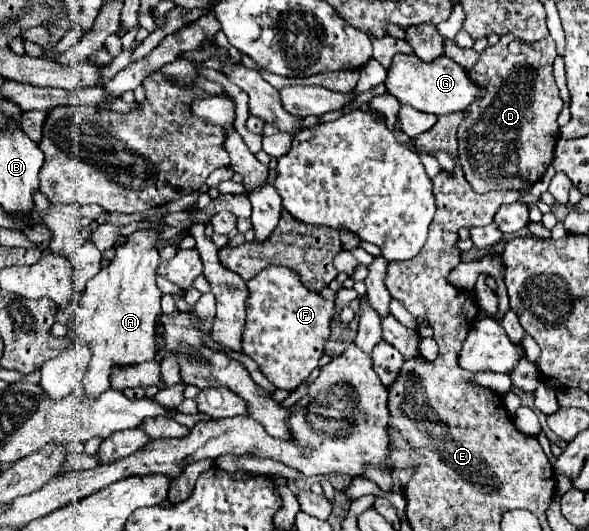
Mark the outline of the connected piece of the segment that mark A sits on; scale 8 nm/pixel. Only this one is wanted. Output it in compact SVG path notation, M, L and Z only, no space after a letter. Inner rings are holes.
M159 228L141 230L129 236L125 246L117 248L115 258L107 268L87 282L87 290L75 312L77 338L91 348L91 362L83 378L85 396L95 400L111 388L111 374L119 366L151 362L155 356L155 324L161 312L161 290L155 284L159 252L155 244Z

